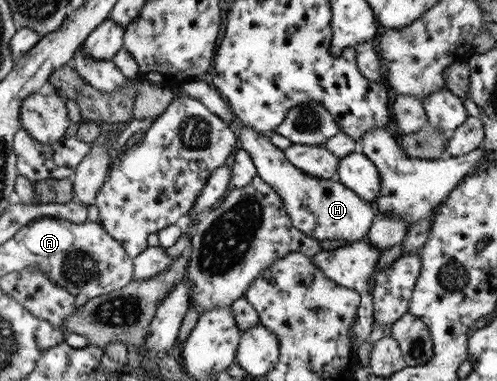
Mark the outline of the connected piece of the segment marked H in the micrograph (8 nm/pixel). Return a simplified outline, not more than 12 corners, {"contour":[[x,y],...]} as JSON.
{"contour":[[242,121],[242,149],[292,225],[323,243],[366,237],[373,205],[302,173]]}

